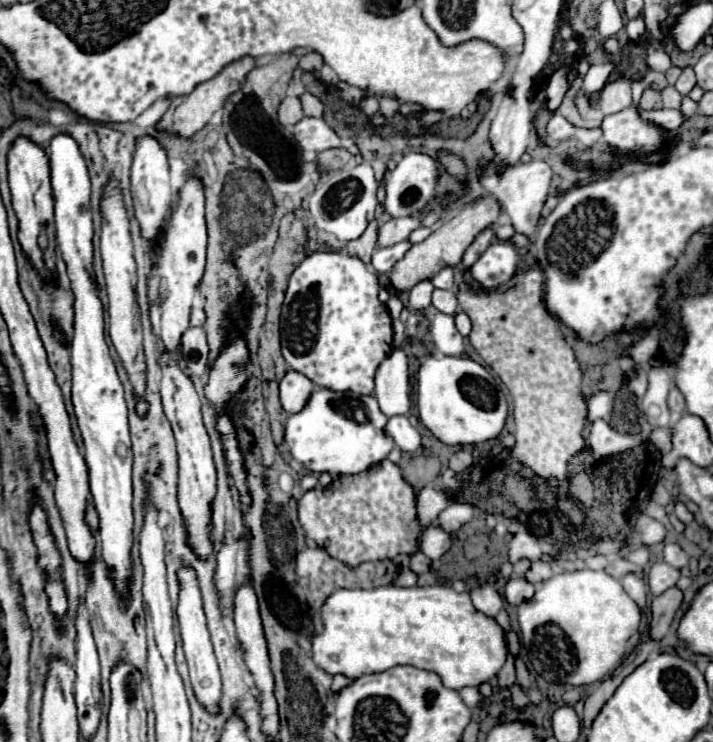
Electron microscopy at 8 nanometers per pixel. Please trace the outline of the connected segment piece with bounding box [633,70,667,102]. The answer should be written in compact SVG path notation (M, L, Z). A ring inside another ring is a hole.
M649 70L641 80L633 82L633 100L639 102L641 92L647 90L647 88L653 88L653 90L663 90L663 88L667 88L667 78L665 78L665 74Z

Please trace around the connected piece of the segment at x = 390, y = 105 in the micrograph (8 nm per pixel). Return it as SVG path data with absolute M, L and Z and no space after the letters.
M377 96L379 100L379 110L385 114L385 116L393 116L397 110L399 110L399 100L395 96Z

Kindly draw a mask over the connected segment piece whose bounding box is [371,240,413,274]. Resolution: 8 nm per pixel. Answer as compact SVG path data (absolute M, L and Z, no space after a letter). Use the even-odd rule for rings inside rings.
M403 240L403 242L399 242L399 244L393 244L393 246L379 246L377 250L375 250L375 254L373 254L373 260L371 260L371 264L373 264L373 268L379 272L379 274L385 274L385 272L389 272L389 270L393 270L393 266L405 256L405 252L411 248L413 244L409 242L409 240Z

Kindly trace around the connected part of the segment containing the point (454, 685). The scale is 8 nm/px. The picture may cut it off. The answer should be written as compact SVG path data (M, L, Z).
M389 584L371 590L335 590L321 606L321 624L323 630L311 638L311 660L325 674L343 674L351 680L363 674L385 672L393 666L415 666L439 674L451 690L461 690L463 686L479 686L497 676L507 654L501 626L493 618L477 612L469 594L459 594L447 586L401 588Z

